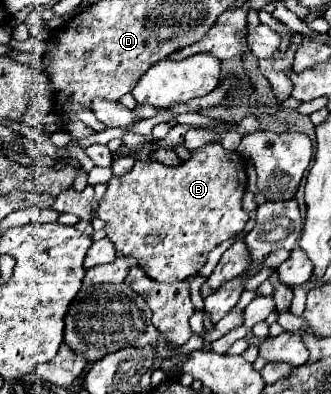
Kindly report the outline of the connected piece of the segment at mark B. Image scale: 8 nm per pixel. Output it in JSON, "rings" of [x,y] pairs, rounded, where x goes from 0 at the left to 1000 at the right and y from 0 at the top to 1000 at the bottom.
{"rings":[[[634,363],[580,383],[574,409],[538,424],[411,409],[393,439],[326,459],[290,546],[320,561],[314,586],[350,637],[405,652],[453,708],[526,718],[598,698],[647,627],[731,591],[755,556],[725,520],[737,480],[743,404]]]}

